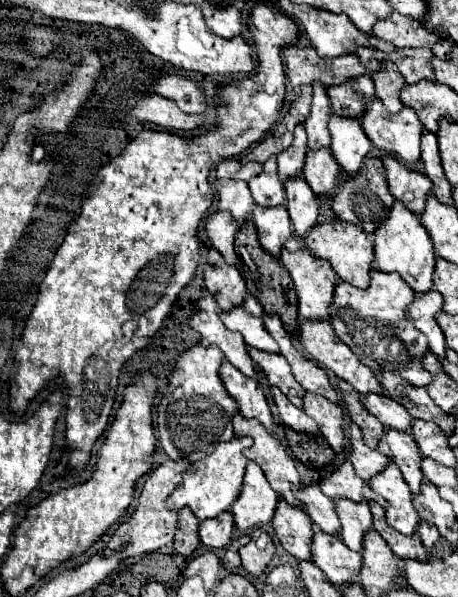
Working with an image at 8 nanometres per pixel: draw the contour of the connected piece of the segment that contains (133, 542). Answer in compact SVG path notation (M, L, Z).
M185 457L177 459L177 461L167 459L153 473L149 473L149 477L139 493L133 515L129 517L129 521L125 521L123 525L119 525L115 529L105 553L111 553L113 549L121 547L121 543L127 543L127 549L123 551L123 557L121 557L121 559L125 559L131 555L151 553L151 551L157 551L157 549L173 543L173 535L177 531L177 511L171 511L165 503L167 503L167 497L171 495L171 491L181 483L181 471L185 471L187 467L189 467L189 459L185 459Z

